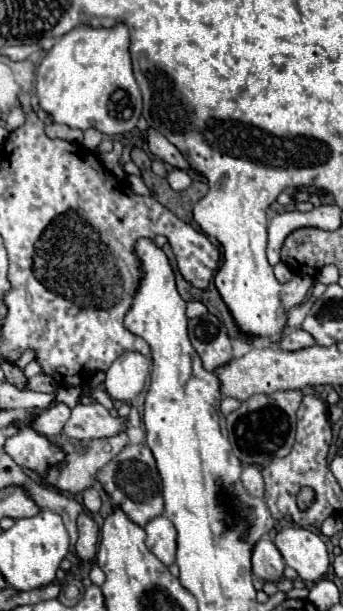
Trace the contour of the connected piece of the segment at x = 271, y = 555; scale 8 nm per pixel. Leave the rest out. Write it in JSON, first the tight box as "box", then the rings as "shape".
{"box":[252,538,284,582],"shape":[[[268,538],[260,540],[252,552],[252,572],[266,582],[278,582],[284,576],[284,558]]]}

